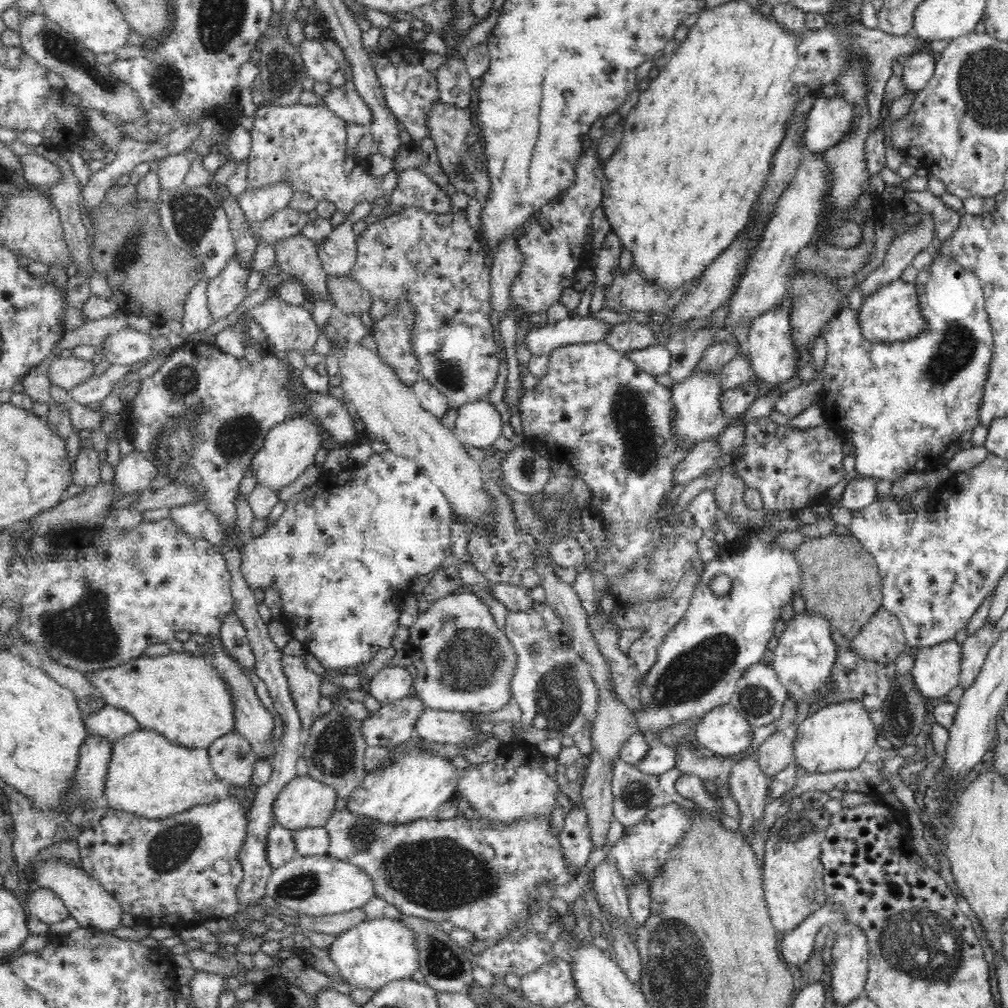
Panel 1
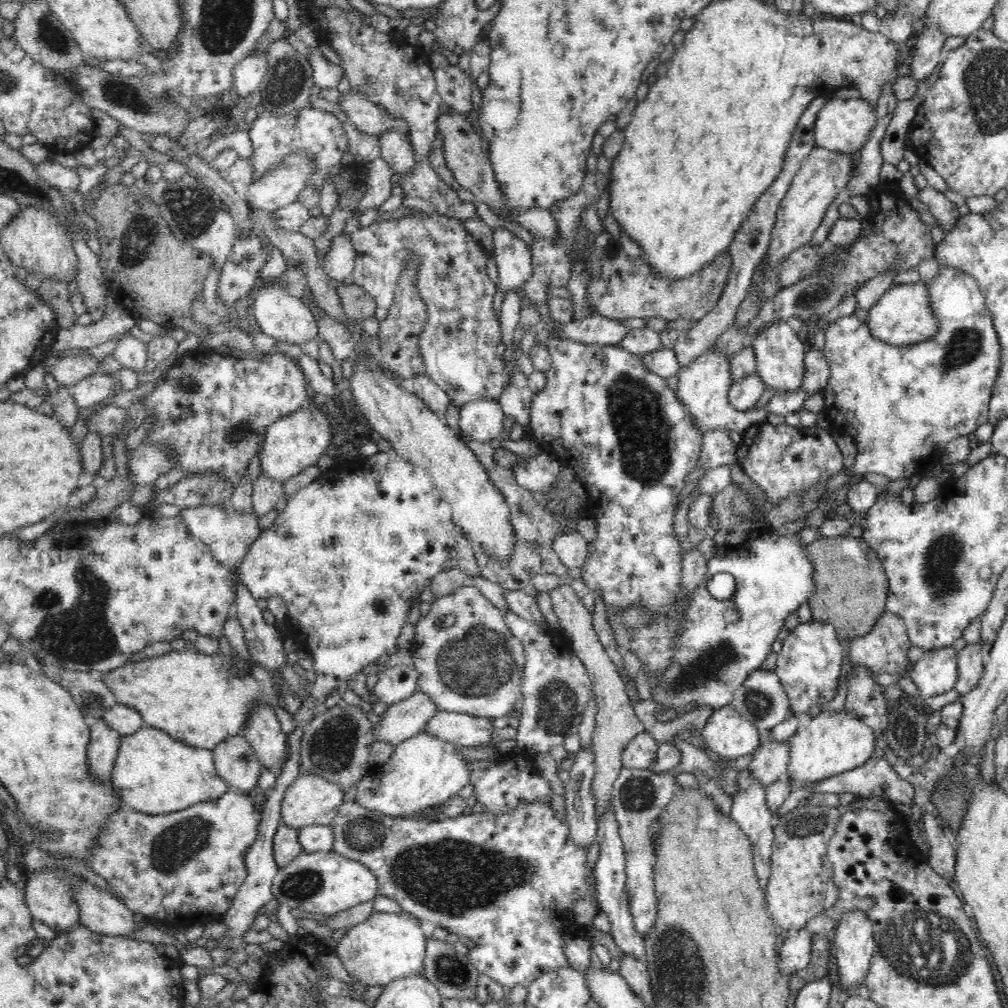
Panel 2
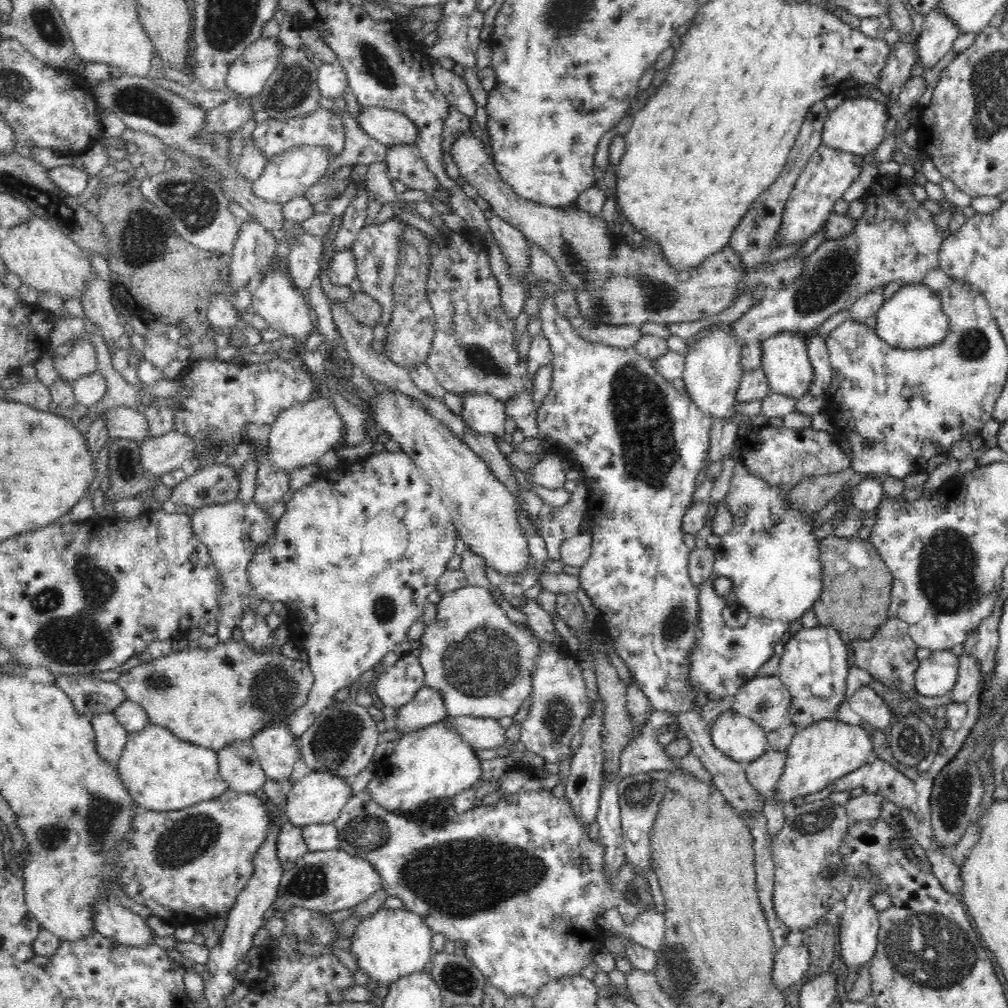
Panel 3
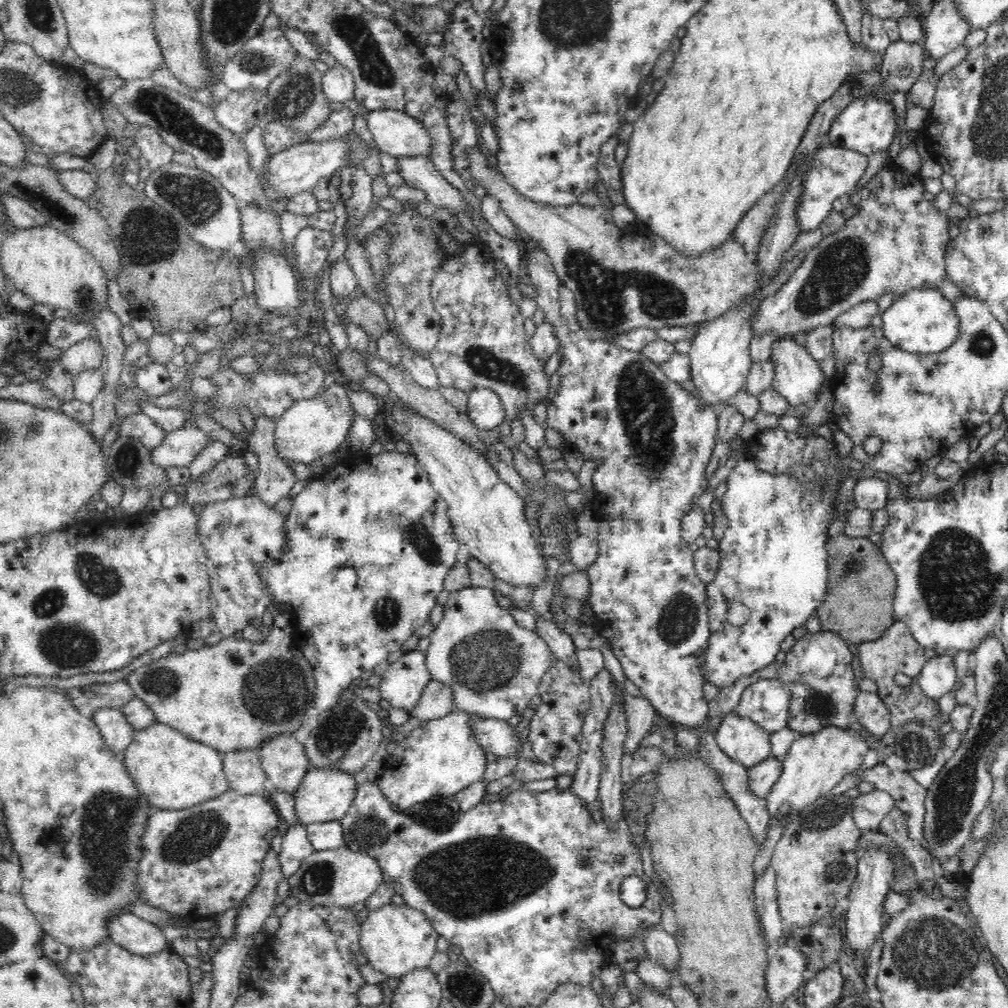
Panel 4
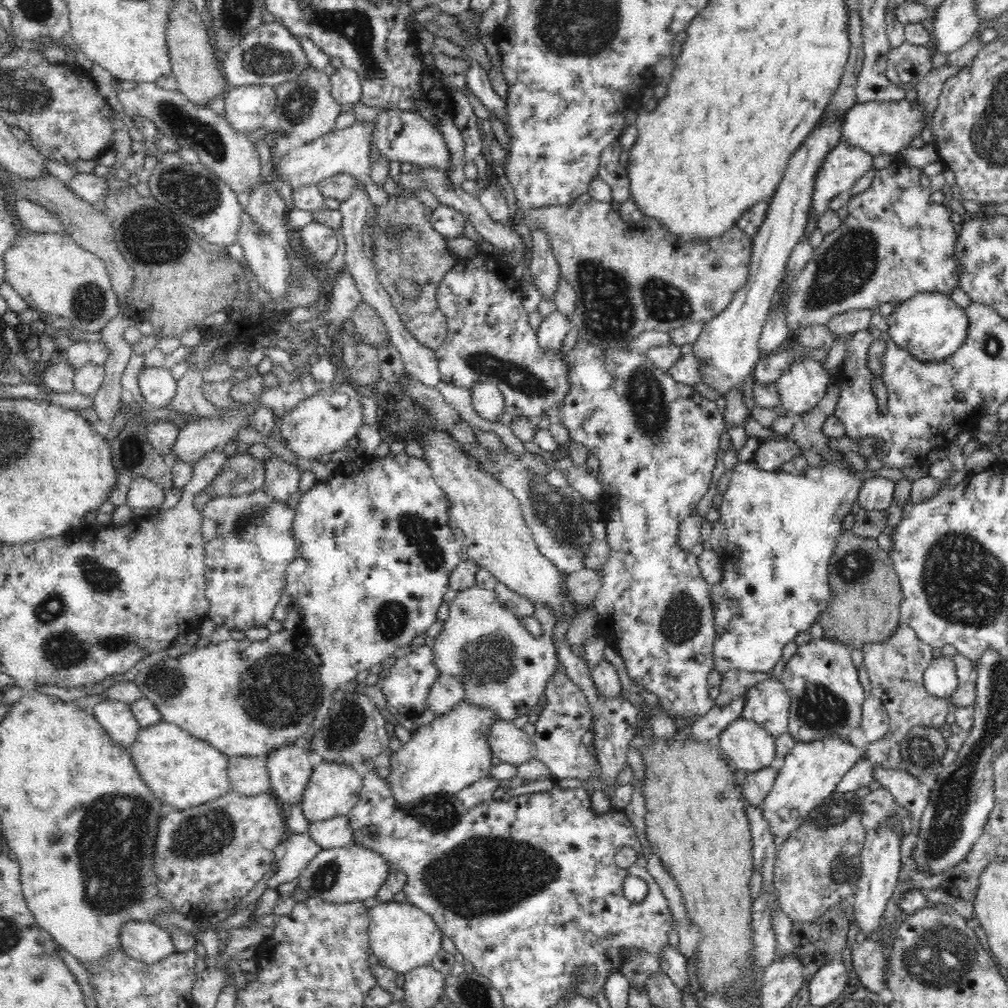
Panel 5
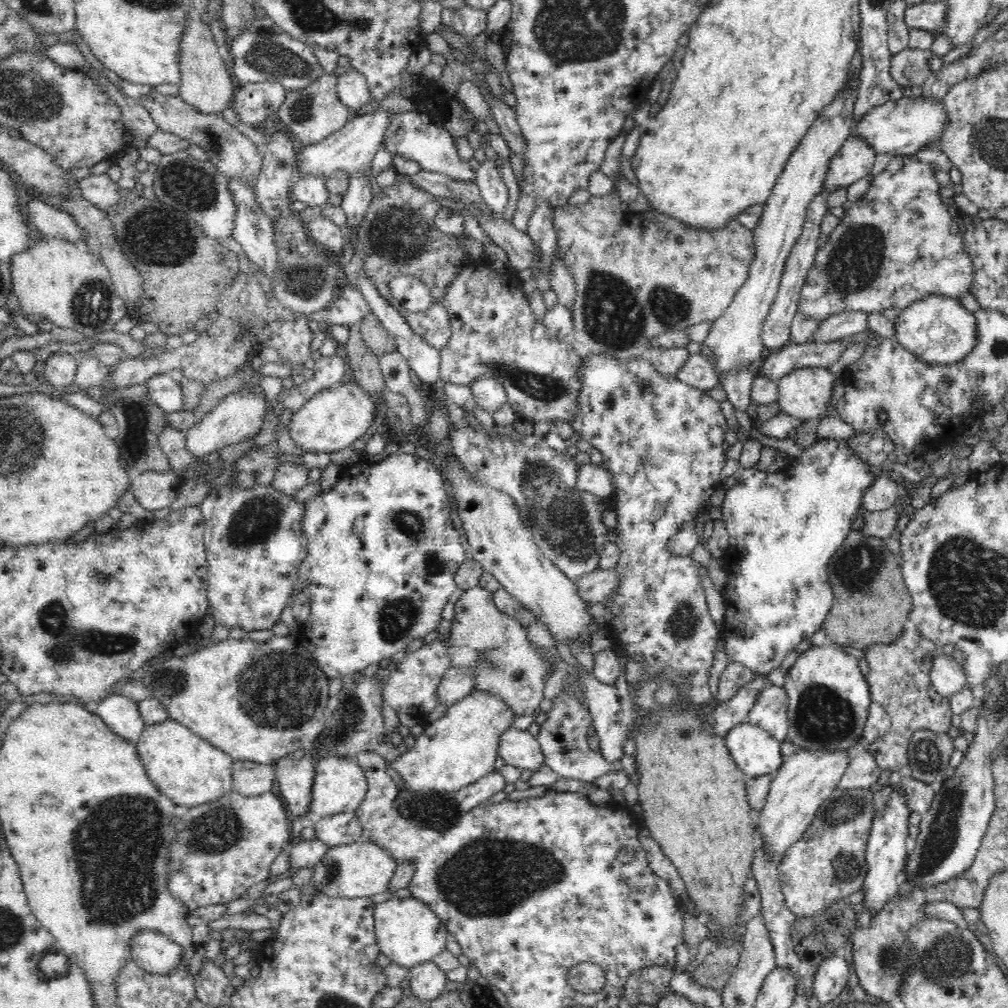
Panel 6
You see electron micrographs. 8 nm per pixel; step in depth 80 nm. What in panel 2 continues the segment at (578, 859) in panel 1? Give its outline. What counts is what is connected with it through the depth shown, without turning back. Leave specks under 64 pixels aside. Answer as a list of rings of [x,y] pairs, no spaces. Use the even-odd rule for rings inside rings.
[[[592,745],[579,749],[569,770],[570,780],[564,785],[566,817],[571,824],[573,840],[588,850],[597,844],[597,797],[593,792],[596,760],[596,751]]]

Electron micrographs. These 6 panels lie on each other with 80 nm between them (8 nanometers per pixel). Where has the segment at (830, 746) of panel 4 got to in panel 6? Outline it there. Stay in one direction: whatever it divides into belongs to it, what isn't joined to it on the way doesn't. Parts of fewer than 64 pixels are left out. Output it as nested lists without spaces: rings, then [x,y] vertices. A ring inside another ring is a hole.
[[[797,749],[785,760],[780,773],[771,780],[765,808],[757,815],[757,835],[762,837],[761,848],[772,866],[780,866],[788,850],[802,841],[811,825],[817,820],[818,811],[837,790],[848,768],[848,752],[808,752]]]

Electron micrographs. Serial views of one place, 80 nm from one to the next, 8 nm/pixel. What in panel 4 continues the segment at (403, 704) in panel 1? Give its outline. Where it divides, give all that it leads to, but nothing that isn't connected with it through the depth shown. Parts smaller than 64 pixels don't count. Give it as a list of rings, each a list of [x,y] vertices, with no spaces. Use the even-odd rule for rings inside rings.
[[[434,680],[424,688],[424,694],[418,702],[418,706],[409,713],[410,718],[429,721],[442,718],[454,711],[456,706],[456,693],[452,685]]]

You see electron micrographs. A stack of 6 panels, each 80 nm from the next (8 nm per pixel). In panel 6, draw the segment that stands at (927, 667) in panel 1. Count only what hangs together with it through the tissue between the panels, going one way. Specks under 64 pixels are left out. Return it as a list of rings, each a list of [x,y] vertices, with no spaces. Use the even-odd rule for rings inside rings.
[[[938,651],[930,672],[934,689],[942,696],[951,697],[969,686],[966,671],[953,655]]]

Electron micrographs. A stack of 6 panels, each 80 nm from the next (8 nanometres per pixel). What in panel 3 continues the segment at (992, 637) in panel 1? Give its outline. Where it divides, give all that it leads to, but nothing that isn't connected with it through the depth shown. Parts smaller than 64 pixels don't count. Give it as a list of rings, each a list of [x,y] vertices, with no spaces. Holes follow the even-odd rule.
[[[974,654],[959,656],[958,682],[949,692],[953,702],[968,702],[976,692],[981,692],[981,680]]]

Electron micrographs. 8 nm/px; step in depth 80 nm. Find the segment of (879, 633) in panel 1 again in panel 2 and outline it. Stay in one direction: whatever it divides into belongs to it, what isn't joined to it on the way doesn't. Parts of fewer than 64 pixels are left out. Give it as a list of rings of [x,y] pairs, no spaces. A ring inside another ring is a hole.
[[[886,610],[866,636],[860,636],[851,642],[849,658],[855,666],[867,668],[873,674],[878,675],[880,672],[886,672],[892,675],[902,674],[904,678],[908,678],[910,670],[914,668],[915,664],[914,661],[908,660],[908,654],[910,654],[912,647],[912,641],[906,632],[905,622]]]

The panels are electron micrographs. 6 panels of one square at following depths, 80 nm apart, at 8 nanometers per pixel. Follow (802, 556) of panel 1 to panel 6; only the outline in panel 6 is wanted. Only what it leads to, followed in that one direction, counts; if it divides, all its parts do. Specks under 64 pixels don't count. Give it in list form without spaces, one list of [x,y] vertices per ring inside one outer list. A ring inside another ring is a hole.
[[[852,529],[829,561],[828,574],[834,591],[834,604],[821,626],[829,643],[866,651],[870,646],[892,644],[904,634],[904,626],[914,610],[914,601],[902,576],[902,558],[891,553],[884,544],[881,538]]]

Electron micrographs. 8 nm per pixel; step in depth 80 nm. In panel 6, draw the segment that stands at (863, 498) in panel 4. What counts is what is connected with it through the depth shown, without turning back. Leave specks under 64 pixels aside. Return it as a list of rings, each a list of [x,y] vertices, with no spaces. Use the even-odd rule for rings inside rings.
[[[879,473],[874,484],[864,494],[864,511],[876,512],[895,507],[900,492],[898,482],[891,480],[886,473]]]

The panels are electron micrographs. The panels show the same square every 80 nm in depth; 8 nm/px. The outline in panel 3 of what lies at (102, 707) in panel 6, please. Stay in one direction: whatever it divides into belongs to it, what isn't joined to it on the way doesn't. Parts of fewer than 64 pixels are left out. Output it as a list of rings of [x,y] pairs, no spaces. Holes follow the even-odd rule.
[[[114,711],[95,714],[91,723],[96,731],[96,745],[100,755],[110,763],[117,764],[126,748],[130,732],[120,723]]]

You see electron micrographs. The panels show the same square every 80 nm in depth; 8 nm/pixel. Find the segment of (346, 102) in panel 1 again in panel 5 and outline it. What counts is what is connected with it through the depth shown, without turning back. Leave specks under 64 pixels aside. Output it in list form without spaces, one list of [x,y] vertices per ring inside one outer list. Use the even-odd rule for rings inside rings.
[[[394,108],[380,112],[376,116],[375,143],[380,154],[389,161],[411,162],[418,167],[444,173],[452,168],[452,153],[444,133],[416,111],[409,112]]]

